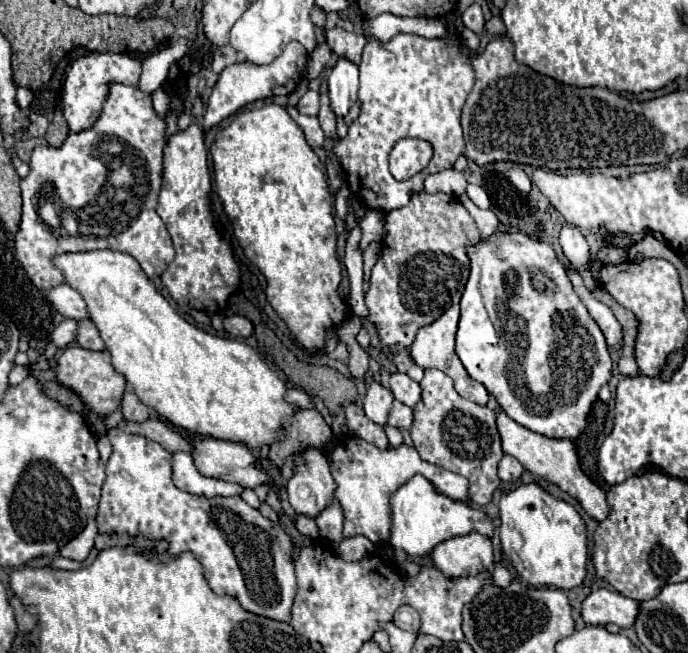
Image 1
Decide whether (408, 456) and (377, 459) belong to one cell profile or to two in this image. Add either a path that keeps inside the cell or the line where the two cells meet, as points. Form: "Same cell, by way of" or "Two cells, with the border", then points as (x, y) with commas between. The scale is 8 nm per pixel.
Same cell, by way of (393, 460)

